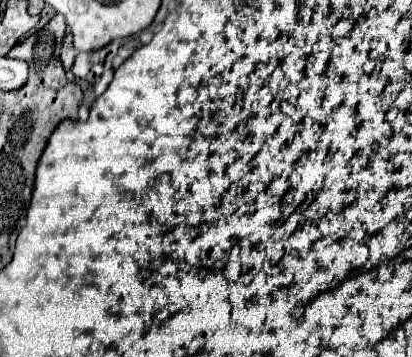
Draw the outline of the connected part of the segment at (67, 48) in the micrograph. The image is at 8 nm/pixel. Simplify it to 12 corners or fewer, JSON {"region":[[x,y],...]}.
{"region":[[68,33],[62,45],[60,61],[66,71],[72,67],[74,47]]}

